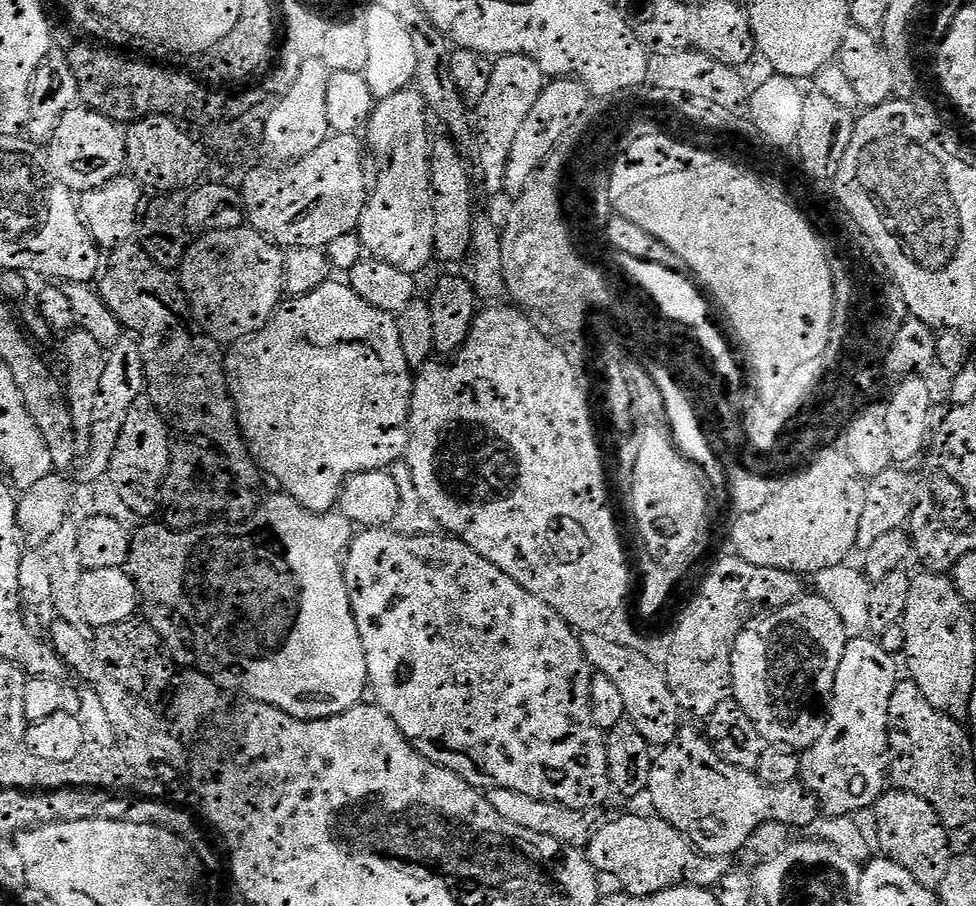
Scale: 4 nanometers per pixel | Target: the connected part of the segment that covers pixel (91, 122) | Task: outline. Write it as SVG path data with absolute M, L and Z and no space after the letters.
M73 106L67 113L59 117L55 126L51 129L52 141L48 144L46 159L52 173L63 182L73 193L79 194L86 190L101 188L106 182L121 175L126 168L125 133L112 121L107 120L102 114L92 111L87 106Z

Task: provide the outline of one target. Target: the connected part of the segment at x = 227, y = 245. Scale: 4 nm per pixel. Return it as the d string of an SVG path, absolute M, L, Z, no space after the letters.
M251 226L208 230L201 236L201 240L189 243L178 269L180 286L192 306L192 315L217 342L240 342L255 336L281 307L286 292L285 253Z

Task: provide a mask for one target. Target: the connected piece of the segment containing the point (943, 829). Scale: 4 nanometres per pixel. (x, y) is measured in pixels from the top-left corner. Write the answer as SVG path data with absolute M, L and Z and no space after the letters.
M888 790L876 801L876 836L875 843L887 859L898 866L910 870L910 874L924 888L938 890L942 886L942 878L946 878L946 870L954 859L954 851L948 845L949 829L940 821L934 806L926 802L918 794Z

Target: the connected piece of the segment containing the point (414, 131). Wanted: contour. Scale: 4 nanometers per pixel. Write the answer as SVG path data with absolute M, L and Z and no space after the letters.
M409 86L398 94L383 97L372 110L371 123L376 124L386 147L392 151L388 160L388 169L380 176L376 189L371 189L364 205L364 213L360 215L358 237L373 260L381 260L403 272L420 274L436 256L436 199L432 189L430 166L430 139L428 140L428 118L430 111L423 96L415 87Z

